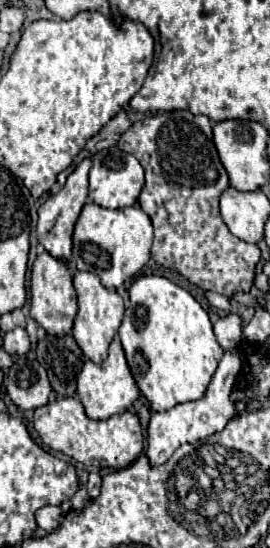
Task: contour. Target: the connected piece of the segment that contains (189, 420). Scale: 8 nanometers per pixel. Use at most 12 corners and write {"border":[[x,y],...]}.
{"border":[[227,350],[203,398],[153,412],[153,466],[181,444],[221,432],[235,416],[231,390],[245,366]]}

